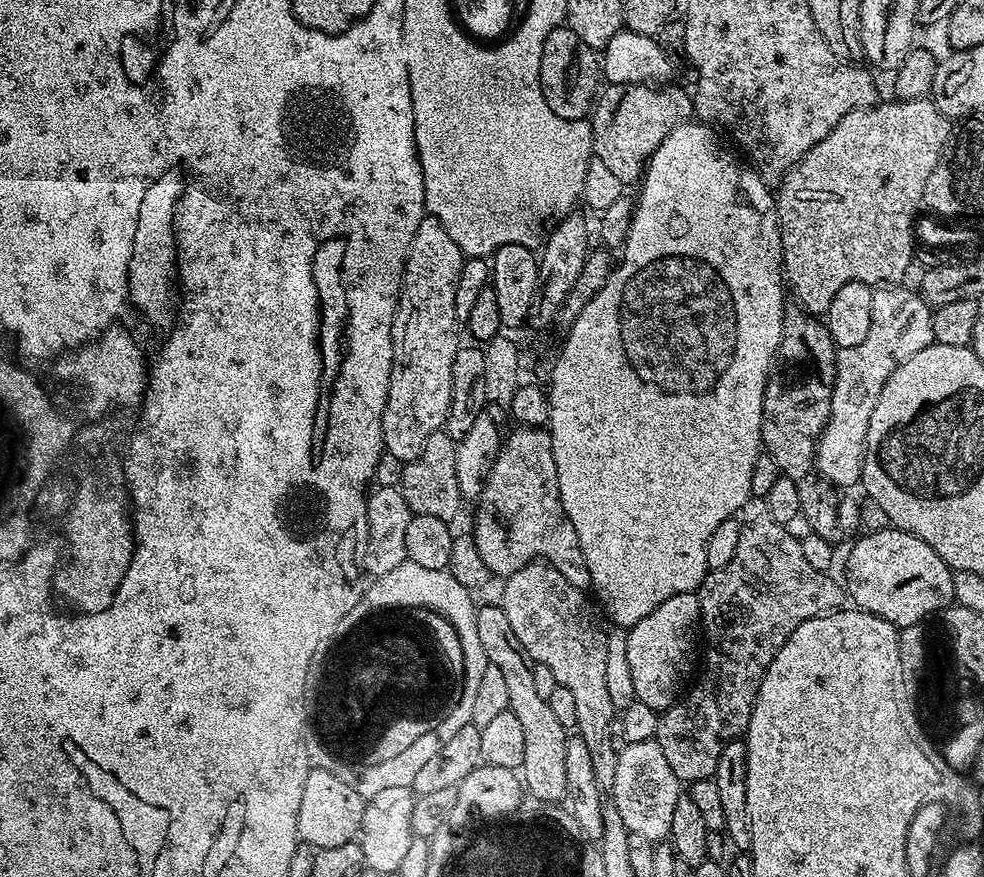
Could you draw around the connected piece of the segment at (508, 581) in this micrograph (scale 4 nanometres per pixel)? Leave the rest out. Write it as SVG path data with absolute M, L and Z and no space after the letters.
M543 562L522 566L522 570L507 576L503 584L504 593L498 597L498 603L514 634L518 634L518 642L522 642L529 660L550 666L556 682L574 694L578 734L590 750L601 789L611 789L620 757L618 744L612 741L612 732L614 736L618 724L618 709L610 702L610 690L606 686L608 632L600 629L592 613L593 601L588 601L581 589L570 586L554 566Z

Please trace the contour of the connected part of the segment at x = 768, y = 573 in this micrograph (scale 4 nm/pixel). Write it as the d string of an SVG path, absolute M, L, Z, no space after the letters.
M749 498L740 507L738 519L740 533L734 541L733 548L736 549L733 550L732 557L721 568L713 567L698 589L702 636L705 641L708 639L708 653L705 656L703 653L702 656L704 673L693 688L691 685L687 689L683 698L660 713L656 731L656 744L662 746L662 754L666 757L670 770L674 770L674 774L682 782L710 780L715 777L722 750L726 750L731 740L739 740L747 733L750 714L758 698L758 686L762 686L762 678L770 662L774 662L774 654L782 650L790 634L794 634L794 630L798 630L802 622L837 611L843 605L840 603L846 600L841 581L831 580L833 577L829 573L814 570L814 566L806 562L800 540L792 537L785 525L774 522L770 506L766 506L762 498Z

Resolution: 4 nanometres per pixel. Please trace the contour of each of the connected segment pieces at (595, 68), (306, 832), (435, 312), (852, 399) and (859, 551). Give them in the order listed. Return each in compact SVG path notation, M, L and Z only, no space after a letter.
M560 25L547 35L543 43L542 64L539 67L539 82L546 106L566 121L585 119L600 83L600 62L597 53L574 34L572 28Z
M325 766L309 767L306 787L302 790L302 806L298 806L299 839L310 842L317 850L356 840L365 803L365 793L355 783L347 784L336 770Z
M425 215L414 234L414 242L404 262L404 281L400 284L400 303L396 305L396 317L392 323L392 369L386 406L382 414L382 438L384 451L390 457L407 462L422 454L422 446L430 434L441 431L448 417L452 401L452 367L458 341L458 321L454 310L454 293L458 290L458 274L462 274L464 251L446 234L446 230L433 216Z
M880 286L872 293L874 310L870 310L870 331L858 346L842 348L836 354L836 381L832 387L830 418L820 443L816 445L816 467L837 489L861 483L864 474L864 443L870 426L870 414L878 406L882 386L906 358L918 354L934 342L933 305L919 291L904 286Z
M888 527L877 532L864 532L861 540L848 552L848 569L843 579L846 581L846 592L853 600L855 607L862 612L869 612L886 622L890 622L897 630L911 626L932 617L940 609L953 603L954 582L953 569L949 568L922 538L914 538L914 534L903 532L901 528Z

